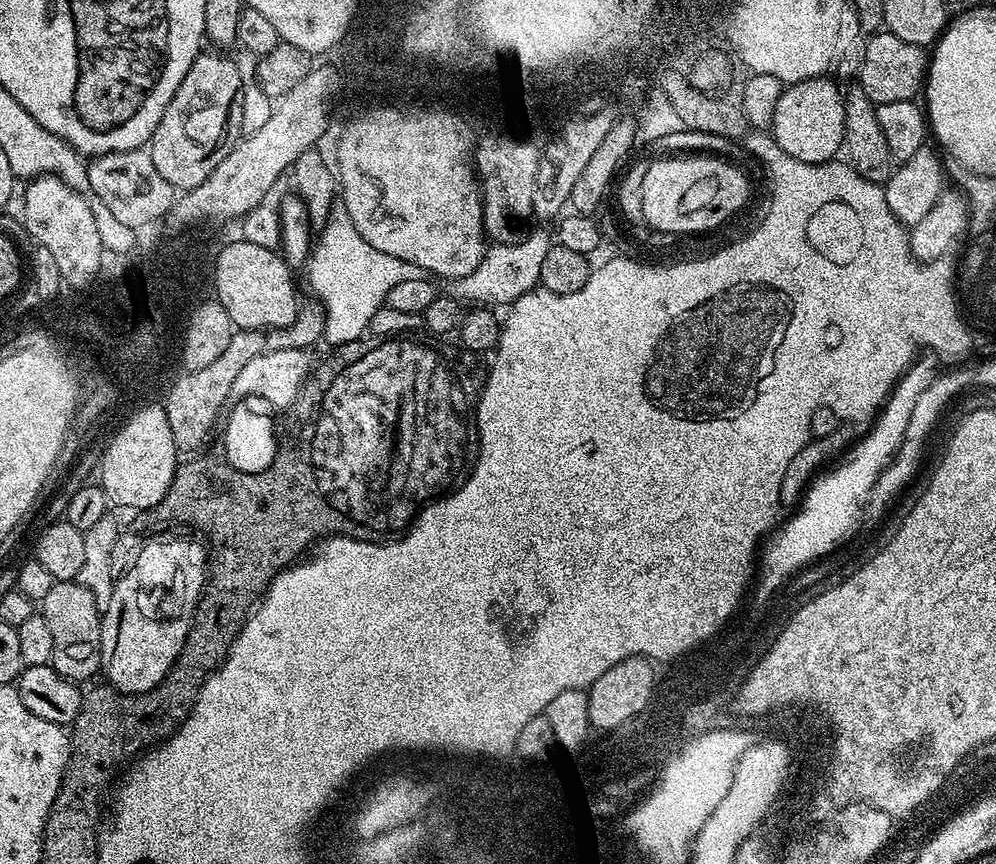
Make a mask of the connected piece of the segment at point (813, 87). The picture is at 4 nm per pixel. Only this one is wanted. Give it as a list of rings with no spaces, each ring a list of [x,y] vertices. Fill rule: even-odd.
[[[815,76],[812,80],[799,80],[797,84],[787,85],[784,93],[778,98],[778,106],[774,110],[770,134],[790,154],[790,158],[798,158],[811,164],[827,164],[833,159],[835,152],[841,151],[844,143],[844,96],[842,88],[835,84],[835,79],[828,80],[824,76]]]

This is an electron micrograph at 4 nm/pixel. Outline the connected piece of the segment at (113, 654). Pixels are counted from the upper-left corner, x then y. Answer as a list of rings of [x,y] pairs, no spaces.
[[[199,539],[192,540],[156,540],[153,544],[145,543],[140,549],[138,558],[123,572],[119,573],[118,579],[112,585],[110,602],[103,609],[100,622],[100,667],[102,676],[105,676],[107,683],[115,688],[117,692],[148,692],[154,686],[166,678],[166,674],[176,665],[178,654],[186,642],[186,634],[192,625],[192,619],[196,613],[196,604],[206,585],[206,569],[204,568],[203,552],[199,546]]]

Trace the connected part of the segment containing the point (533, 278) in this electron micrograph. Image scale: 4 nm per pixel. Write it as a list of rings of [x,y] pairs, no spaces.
[[[536,232],[533,236],[526,236],[509,245],[499,242],[493,243],[485,251],[482,262],[478,262],[478,266],[474,270],[470,270],[470,274],[443,281],[443,295],[451,296],[452,299],[461,302],[476,300],[472,302],[480,306],[496,306],[492,304],[511,306],[515,300],[522,298],[522,294],[533,291],[540,283],[542,261],[546,259],[548,249],[552,247],[554,240],[549,233],[547,236],[544,232]]]

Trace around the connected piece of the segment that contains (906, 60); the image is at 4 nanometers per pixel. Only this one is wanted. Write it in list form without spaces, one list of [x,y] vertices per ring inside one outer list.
[[[881,30],[867,37],[868,45],[863,45],[860,57],[858,86],[872,103],[902,102],[916,100],[925,87],[929,71],[929,57],[924,57],[925,49],[919,44],[902,42],[893,32]]]

